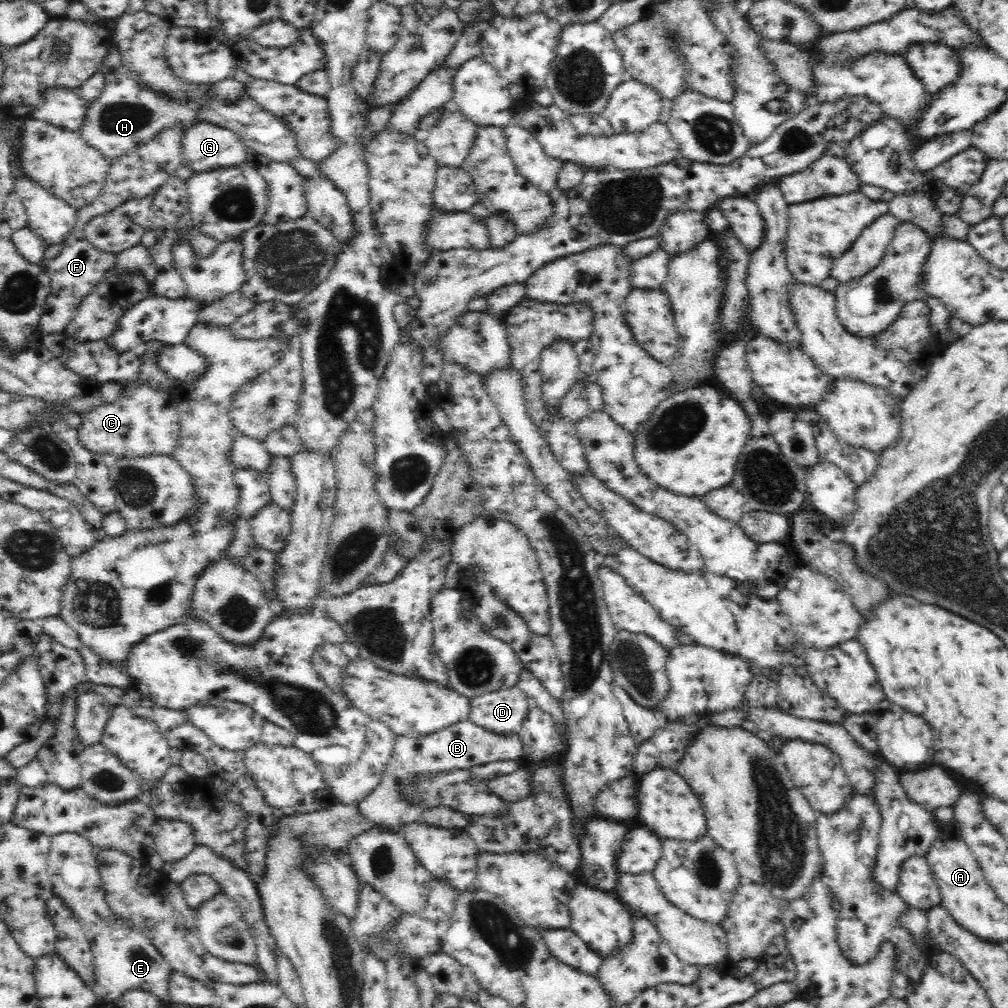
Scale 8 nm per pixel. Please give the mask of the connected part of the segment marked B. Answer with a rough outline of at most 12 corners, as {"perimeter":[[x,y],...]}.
{"perimeter":[[470,720],[398,736],[394,774],[470,770],[525,756],[519,735]]}

